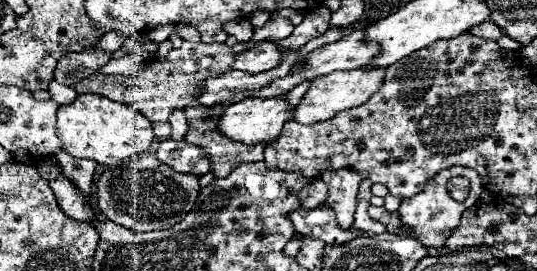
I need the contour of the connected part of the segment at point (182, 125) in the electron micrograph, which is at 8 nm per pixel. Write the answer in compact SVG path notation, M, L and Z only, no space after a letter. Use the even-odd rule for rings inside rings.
M177 110L177 112L173 112L171 114L171 118L169 118L169 122L171 122L171 128L173 128L173 134L171 134L171 138L173 140L183 140L183 136L185 136L185 132L187 132L187 120L185 120L185 112L183 110Z

